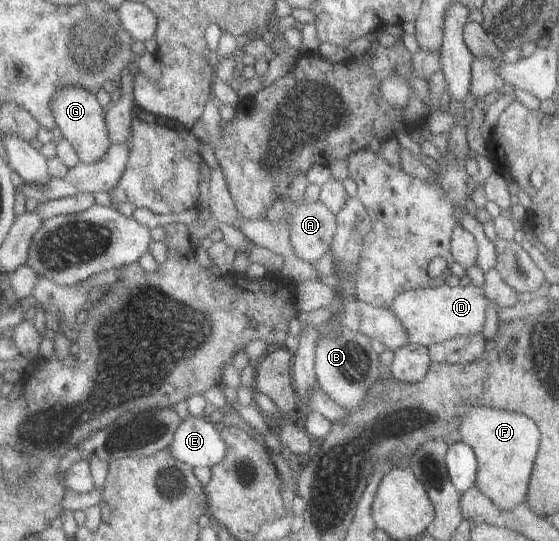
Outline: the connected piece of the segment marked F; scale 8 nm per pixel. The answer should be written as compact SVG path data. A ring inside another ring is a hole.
M468 406L462 408L459 416L459 427L457 427L460 441L471 448L476 461L476 472L474 486L483 494L495 507L501 511L511 511L515 505L525 504L527 495L527 483L531 475L533 460L537 453L539 433L533 421L528 417L523 417L517 412L508 412L497 408L481 406Z

